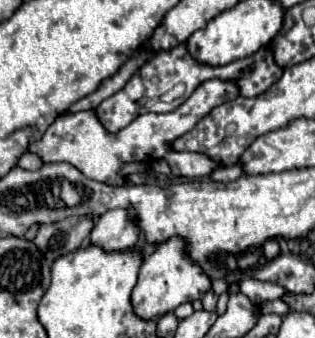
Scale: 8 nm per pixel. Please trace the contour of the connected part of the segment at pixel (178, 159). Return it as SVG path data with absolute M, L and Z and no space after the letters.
M207 80L203 82L191 98L187 98L177 110L169 114L141 114L137 116L127 128L119 130L117 134L109 134L103 124L97 120L95 110L83 110L75 114L61 114L55 118L55 122L47 128L43 138L35 144L29 144L29 152L35 152L41 156L45 164L55 164L55 162L69 162L75 164L87 178L111 184L111 186L123 186L126 183L125 176L119 174L119 170L129 164L129 162L153 162L153 160L165 160L171 166L173 176L183 176L183 178L201 178L207 176L217 164L213 160L207 160L207 156L199 156L193 152L171 152L167 144L183 132L189 132L211 108L233 100L239 96L239 88L235 82L223 82L223 80Z

